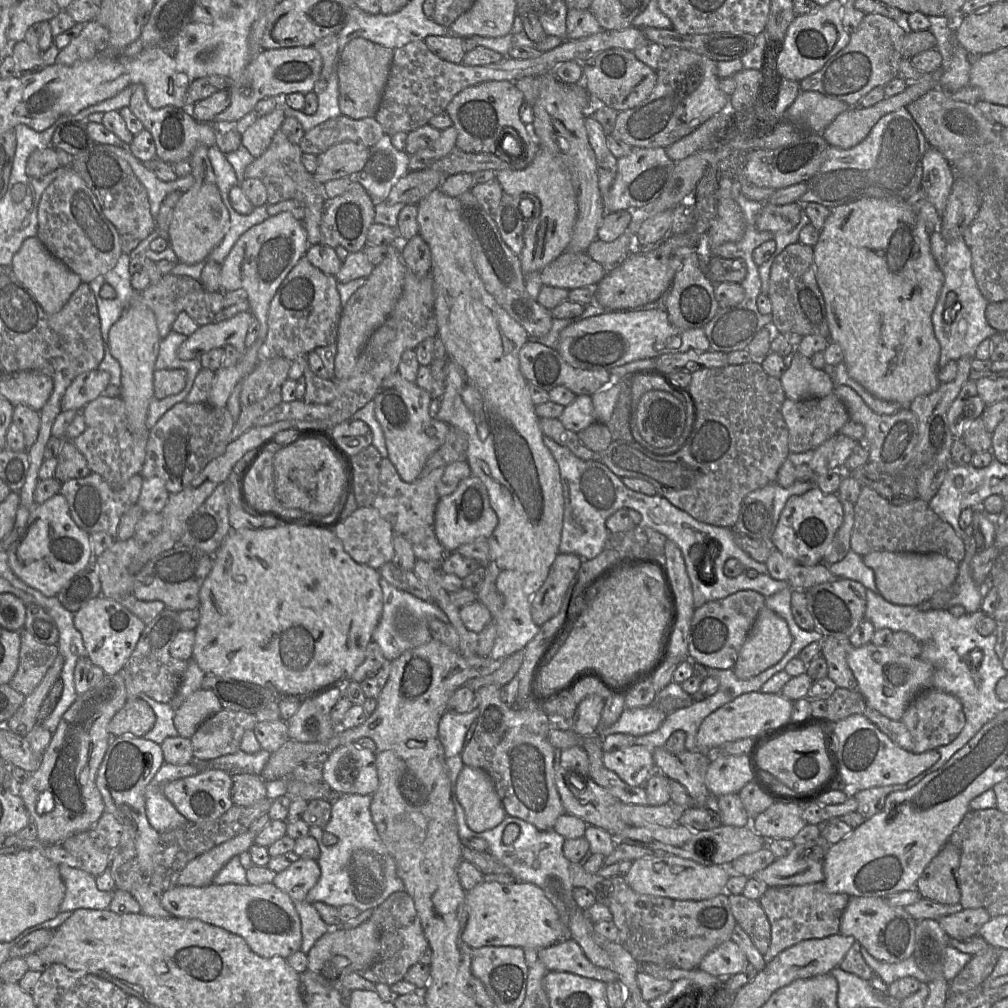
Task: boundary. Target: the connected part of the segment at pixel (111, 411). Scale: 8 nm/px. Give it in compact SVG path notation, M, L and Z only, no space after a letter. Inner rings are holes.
M102 394L89 402L81 413L85 419L85 430L72 441L86 458L91 472L101 475L113 490L119 491L130 477L141 473L148 438L130 432L121 396L107 397Z

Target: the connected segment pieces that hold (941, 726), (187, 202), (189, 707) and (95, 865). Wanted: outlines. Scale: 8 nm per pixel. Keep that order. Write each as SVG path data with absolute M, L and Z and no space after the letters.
M931 687L919 693L906 708L901 722L909 730L913 742L913 753L923 753L951 743L962 731L966 719L958 698Z
M198 145L193 151L189 161L195 183L178 200L169 225L169 245L178 261L184 264L196 264L208 257L230 228L230 215L216 184L216 177L208 157L208 148L205 145Z
M199 689L175 710L174 726L179 736L191 738L206 719L222 709L212 690Z
M94 828L71 835L62 846L81 861L80 869L92 876L98 877L108 869L112 849Z

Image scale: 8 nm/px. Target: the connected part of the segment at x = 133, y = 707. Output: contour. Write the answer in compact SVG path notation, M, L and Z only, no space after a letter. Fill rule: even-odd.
M129 698L109 722L108 731L111 737L144 737L153 728L155 721L154 711L143 699Z

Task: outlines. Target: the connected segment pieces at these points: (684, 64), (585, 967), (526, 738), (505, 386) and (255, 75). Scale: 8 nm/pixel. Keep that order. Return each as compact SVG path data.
M666 47L658 61L657 84L652 93L634 108L618 113L612 136L629 144L633 148L666 148L692 133L701 124L716 113L729 108L729 96L719 86L720 78L716 73L716 64L706 56L678 48Z
M571 937L538 949L538 959L549 971L569 972L604 983L619 980L615 972L591 963Z
M483 686L477 692L479 715L473 736L461 753L464 765L483 769L489 774L507 815L523 819L540 831L553 830L557 818L566 813L554 780L555 757L560 751L549 741L549 733L555 725L555 720L543 709L535 708L530 701L524 705L525 708L507 706L500 698L500 686Z
M439 188L432 191L421 202L417 204L418 214L417 222L419 225L419 235L429 245L431 251L431 271L434 289L434 309L438 326L438 336L445 345L446 357L448 359L448 373L444 381L445 389L440 399L441 407L435 417L436 420L446 423L448 426L455 427L463 431L468 438L466 461L471 470L471 474L478 477L487 489L489 502L496 513L498 524L491 536L488 538L489 560L486 564L486 574L484 580L477 591L477 601L484 604L490 611L492 620L496 624L496 637L489 657L496 659L505 659L506 657L522 650L538 633L538 626L532 619L530 602L532 596L540 589L545 582L550 567L556 556L559 554L559 545L563 527L564 497L560 478L559 466L550 450L543 442L543 433L540 428L539 420L535 412L536 406L533 404L529 391L527 389L528 381L523 377L519 366L519 352L521 348L529 341L530 337L526 330L517 323L495 300L495 298L486 290L482 279L474 265L471 250L471 236L469 229L460 213L460 204L457 197L450 197L444 194Z
M312 46L265 49L251 59L246 67L246 85L242 88L231 86L230 104L219 113L214 121L238 121L254 110L259 100L266 97L282 98L291 93L306 94L313 90L322 69L322 58Z

